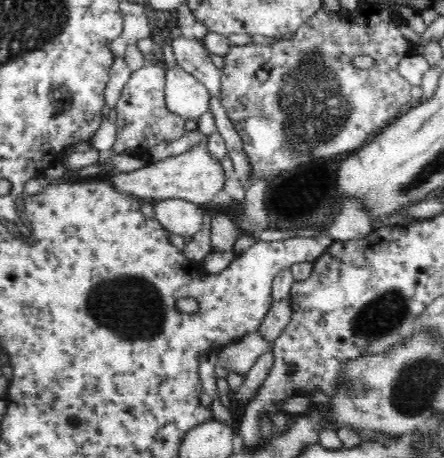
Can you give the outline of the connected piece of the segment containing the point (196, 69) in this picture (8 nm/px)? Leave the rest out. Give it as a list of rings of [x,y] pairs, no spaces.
[[[186,33],[174,39],[171,46],[178,66],[204,84],[220,100],[220,71],[212,62],[203,41]]]

